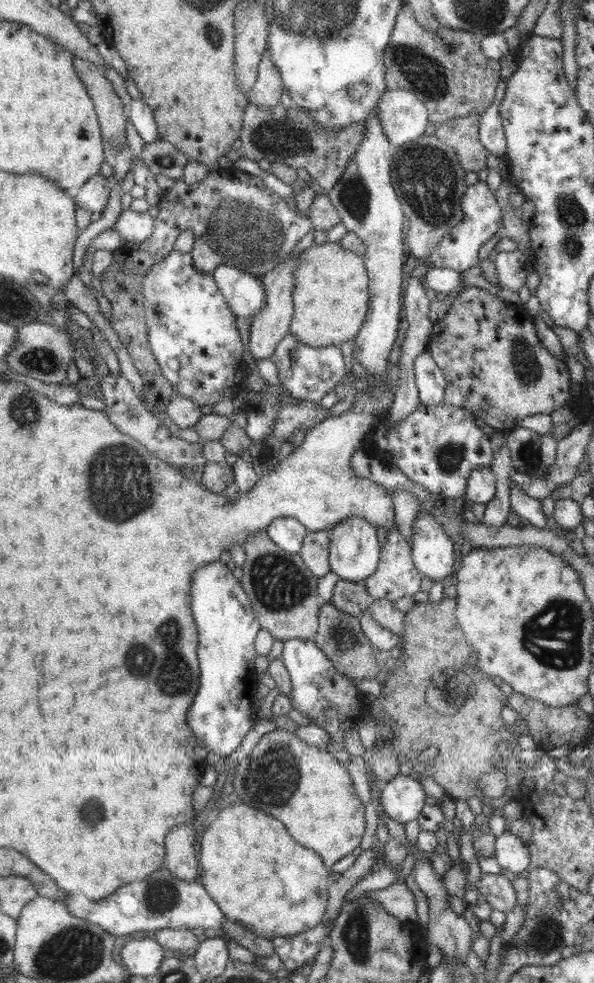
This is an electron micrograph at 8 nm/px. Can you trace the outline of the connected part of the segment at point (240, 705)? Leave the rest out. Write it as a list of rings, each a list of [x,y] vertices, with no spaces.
[[[220,560],[193,572],[191,609],[198,633],[200,688],[188,712],[188,726],[198,745],[229,756],[240,748],[256,722],[254,696],[259,674],[255,670],[255,640],[261,626],[241,583]]]

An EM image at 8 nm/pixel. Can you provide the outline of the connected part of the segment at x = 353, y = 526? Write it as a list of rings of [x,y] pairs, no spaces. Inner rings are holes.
[[[349,516],[330,530],[329,565],[340,579],[350,582],[364,582],[376,569],[379,563],[380,545],[376,536],[376,526],[359,516]]]

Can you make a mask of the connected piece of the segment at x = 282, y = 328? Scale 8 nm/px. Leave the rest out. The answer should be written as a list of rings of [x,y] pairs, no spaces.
[[[298,254],[296,258],[288,257],[272,270],[264,274],[262,284],[267,293],[266,305],[264,310],[254,316],[250,327],[250,338],[248,340],[248,350],[256,361],[271,358],[276,345],[289,333],[292,316],[294,316],[294,271],[297,262],[301,259]]]

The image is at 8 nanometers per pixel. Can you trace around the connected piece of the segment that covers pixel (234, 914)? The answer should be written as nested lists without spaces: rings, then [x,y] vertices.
[[[242,802],[223,806],[216,819],[206,827],[200,840],[200,876],[202,886],[216,901],[226,919],[238,923],[262,938],[296,936],[314,929],[324,918],[329,899],[329,887],[333,884],[331,872],[321,856],[292,840],[286,827],[275,816],[268,816]]]

